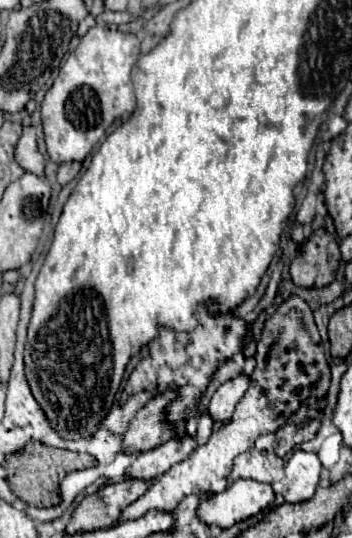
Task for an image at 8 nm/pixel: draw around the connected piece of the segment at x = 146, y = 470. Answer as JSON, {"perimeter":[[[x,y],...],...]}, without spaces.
{"perimeter":[[[185,436],[183,440],[169,440],[149,452],[143,452],[127,470],[125,476],[131,480],[153,480],[165,474],[171,466],[183,462],[193,450],[197,442],[193,436]]]}

